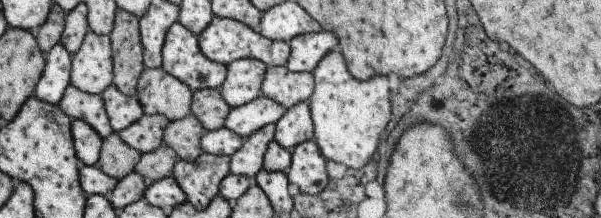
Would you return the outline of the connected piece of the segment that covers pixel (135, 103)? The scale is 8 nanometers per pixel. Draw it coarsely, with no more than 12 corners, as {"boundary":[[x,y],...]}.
{"boundary":[[114,84],[101,96],[114,132],[144,114],[138,99]]}

